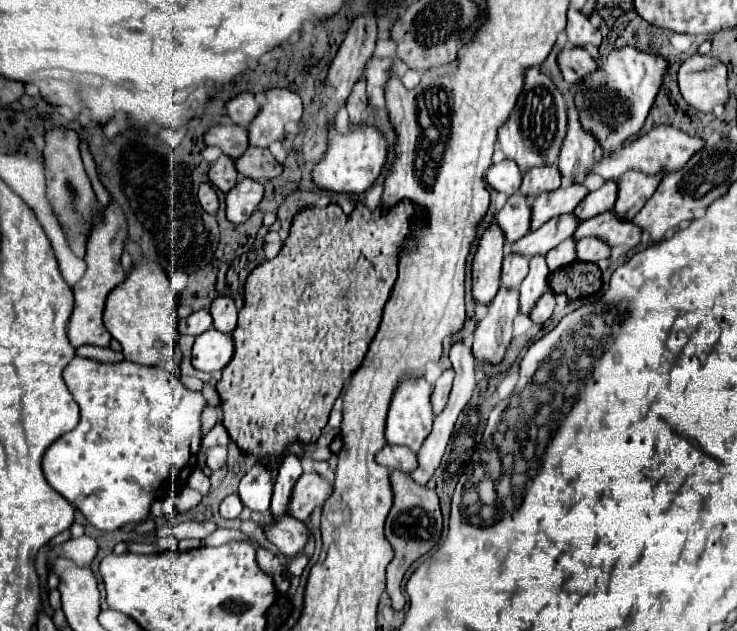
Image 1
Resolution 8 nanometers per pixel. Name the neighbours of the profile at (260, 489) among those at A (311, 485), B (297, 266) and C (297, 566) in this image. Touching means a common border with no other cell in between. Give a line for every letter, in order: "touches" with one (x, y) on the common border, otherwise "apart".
A: apart
B: touches (271, 496)
C: apart

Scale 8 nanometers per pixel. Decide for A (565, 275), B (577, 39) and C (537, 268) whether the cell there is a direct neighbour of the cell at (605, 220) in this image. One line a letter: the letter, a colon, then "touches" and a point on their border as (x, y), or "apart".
A: apart
B: apart
C: apart

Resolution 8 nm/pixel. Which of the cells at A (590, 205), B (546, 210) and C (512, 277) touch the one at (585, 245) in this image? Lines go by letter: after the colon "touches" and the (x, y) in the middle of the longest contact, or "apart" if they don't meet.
A: apart
B: apart
C: apart

